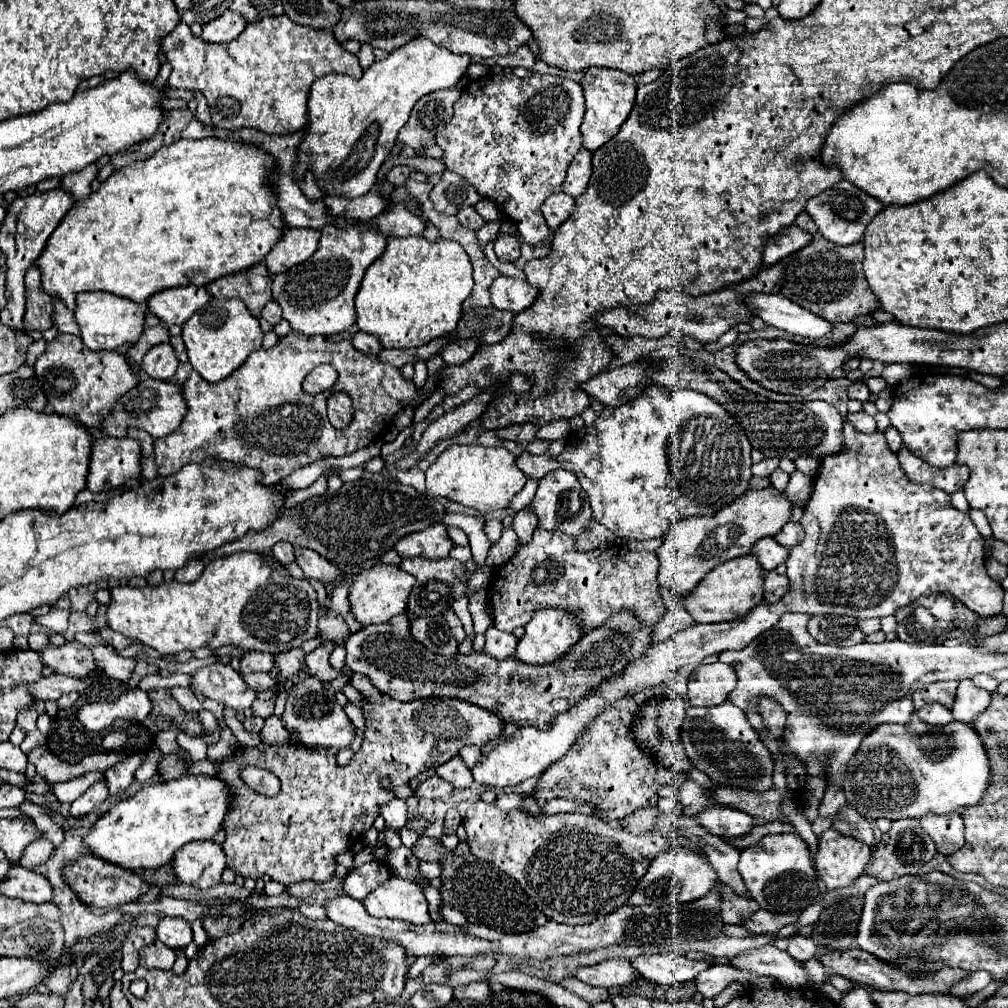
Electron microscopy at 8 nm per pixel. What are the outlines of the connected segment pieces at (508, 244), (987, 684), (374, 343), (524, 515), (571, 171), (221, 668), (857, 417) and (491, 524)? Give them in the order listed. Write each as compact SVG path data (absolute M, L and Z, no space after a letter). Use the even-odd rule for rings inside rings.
M498 236L494 242L494 252L502 262L514 262L520 258L520 242L516 236Z
M978 674L971 680L976 686L984 688L984 690L988 690L988 692L994 692L994 690L998 688L998 684L1000 684L998 680L994 680L994 678L988 674Z
M356 332L354 338L352 338L352 346L358 350L358 352L364 352L364 354L378 354L382 350L380 342L376 340L376 336L372 334L366 334L366 332Z
M528 506L524 510L520 510L514 516L514 522L512 522L512 528L514 528L514 532L516 532L516 536L518 536L520 542L530 542L532 532L534 532L534 528L538 524L538 520L534 520L534 514L528 512L528 510L530 510Z
M580 148L568 166L568 174L566 174L566 180L562 182L562 190L572 198L580 196L588 186L590 174L592 174L592 152L588 152L586 148Z
M212 664L198 670L192 676L192 690L202 692L206 698L212 698L224 706L234 708L236 712L248 710L256 700L256 692L226 664Z
M856 412L856 414L848 414L848 420L850 424L858 430L858 432L864 432L864 434L872 434L876 430L876 422L870 414L866 412Z
M492 518L492 520L488 520L486 522L486 526L484 526L484 532L486 532L486 536L490 538L490 542L492 544L496 544L498 540L500 540L500 536L502 536L502 522L500 520L496 520L496 518Z

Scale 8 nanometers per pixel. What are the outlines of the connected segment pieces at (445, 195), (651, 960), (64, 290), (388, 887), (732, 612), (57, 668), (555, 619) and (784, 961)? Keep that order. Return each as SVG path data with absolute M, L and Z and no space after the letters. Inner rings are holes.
M450 170L442 172L442 178L430 192L430 198L434 202L434 208L448 216L454 216L464 206L474 206L480 200L472 184L466 184L462 176Z
M672 952L668 954L656 954L656 956L636 956L630 960L636 974L642 974L642 978L654 982L654 984L684 984L696 978L696 974L710 968L708 962L694 962L686 956L676 956Z
M200 138L200 140L172 142L168 146L162 146L158 152L154 152L154 156L146 158L144 162L134 162L132 166L116 170L106 182L100 184L100 188L96 192L90 192L86 200L74 202L72 210L62 218L58 228L48 238L44 252L36 260L36 264L40 268L40 282L42 282L44 292L50 296L58 296L58 300L62 300L62 304L66 304L66 308L74 312L76 294L84 292L84 290L86 292L104 290L104 292L112 292L112 294L130 298L134 302L146 302L156 292L162 292L162 290L168 290L174 286L176 288L188 286L188 284L206 286L216 278L236 274L240 270L254 266L256 262L262 262L266 258L266 254L272 250L272 246L282 238L282 230L284 230L282 212L276 206L276 198L274 198L274 192L270 188L270 174L272 174L274 164L276 164L276 158L272 154L260 150L254 144L240 144L240 142L220 140L220 138Z
M398 876L386 880L386 884L378 884L378 888L366 896L364 906L370 916L378 918L398 918L410 924L430 922L424 892L416 884Z
M752 554L722 562L698 582L698 588L694 588L694 592L690 592L686 598L682 598L682 604L696 622L734 620L738 616L748 614L756 604L762 602L762 594L764 594L762 576L764 576L764 570L760 568L758 560Z
M76 640L64 644L62 648L48 644L46 648L40 650L40 658L42 658L42 664L48 666L52 672L68 674L82 680L96 668L92 650L84 644L78 644Z
M542 608L524 626L524 636L516 646L516 658L526 664L550 664L564 656L572 644L582 638L582 628L578 628L578 616L562 612L560 608Z
M764 944L760 948L748 948L732 958L728 964L752 972L756 976L772 976L786 988L806 986L806 970L800 962L796 962L788 952L774 948L772 944Z

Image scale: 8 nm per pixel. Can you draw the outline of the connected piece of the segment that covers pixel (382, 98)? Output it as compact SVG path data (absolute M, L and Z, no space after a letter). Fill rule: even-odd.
M416 38L390 52L388 58L374 62L360 80L346 74L328 74L314 80L308 96L308 126L294 168L296 178L312 172L326 194L330 194L330 188L334 196L346 198L368 194L412 106L430 92L456 86L468 64L470 56L452 54L426 38Z

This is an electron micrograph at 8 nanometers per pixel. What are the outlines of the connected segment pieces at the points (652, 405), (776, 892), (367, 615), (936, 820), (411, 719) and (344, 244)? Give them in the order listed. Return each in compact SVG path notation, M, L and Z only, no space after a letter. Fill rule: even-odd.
M646 386L644 392L640 396L636 396L632 402L628 402L624 406L618 406L618 408L604 408L602 414L596 418L596 422L592 426L584 426L582 430L572 432L566 438L566 448L564 448L564 452L560 456L550 456L550 454L532 456L532 454L524 452L524 454L520 454L516 458L516 466L524 472L526 478L532 478L532 480L542 480L548 472L558 470L558 468L570 470L580 480L580 486L584 488L584 492L590 498L592 516L602 526L606 526L610 532L614 532L620 538L648 540L648 538L662 538L678 520L684 520L684 518L690 518L690 516L712 516L712 514L716 514L720 510L720 506L726 506L726 504L734 502L740 494L744 494L746 488L748 488L748 480L752 478L752 472L750 472L750 466L752 466L750 450L752 450L752 446L748 442L748 436L742 432L742 426L736 422L736 418L730 416L730 412L726 412L722 406L718 406L706 394L690 389L676 390L666 388L666 386Z
M768 834L762 840L758 840L756 844L748 846L740 854L738 872L744 880L748 896L752 900L756 900L758 906L768 912L802 912L818 896L818 878L816 878L816 870L812 868L812 862L810 862L810 850L798 834Z
M376 564L374 568L354 576L350 584L350 594L348 594L350 612L364 626L386 622L406 610L406 602L412 586L414 586L414 576L410 576L408 572L390 564Z
M958 812L952 814L926 814L920 818L922 828L936 842L940 854L950 856L964 844L964 822Z
M352 674L350 684L366 700L366 704L362 706L362 712L366 716L362 748L354 754L350 764L338 766L336 754L330 754L328 750L312 750L294 742L274 744L274 746L262 744L262 750L238 746L238 750L232 756L216 760L218 762L216 778L226 782L234 796L234 804L230 804L230 812L226 812L226 824L222 826L222 830L226 832L222 850L226 854L226 866L234 870L236 876L256 880L262 874L268 874L274 882L280 882L280 884L292 884L298 880L312 880L316 884L324 884L326 880L334 876L336 856L340 852L350 850L354 840L372 826L372 822L380 814L382 804L388 804L390 800L396 798L394 792L380 788L382 778L388 778L394 788L404 786L420 772L428 768L436 768L448 762L450 758L454 758L464 744L482 746L482 740L500 738L502 720L494 716L492 712L478 708L474 704L468 704L464 700L430 698L430 700L398 702L378 692L378 688L374 688L370 680L362 674ZM250 764L270 770L280 780L278 796L266 798L262 794L256 794L240 780L240 770Z
M324 226L320 248L314 256L306 264L298 264L272 278L272 298L280 304L282 318L290 322L292 330L306 336L330 336L350 328L356 322L354 296L358 286L366 268L384 254L386 244L388 234L366 226Z

